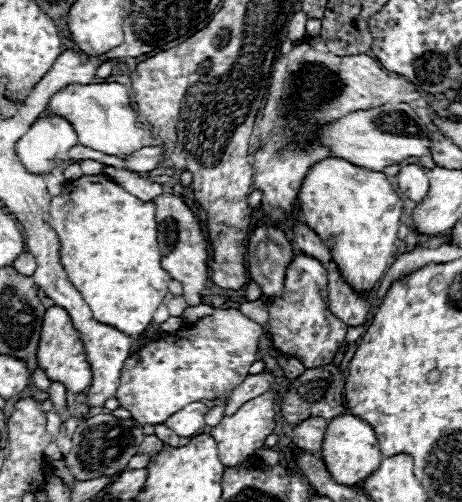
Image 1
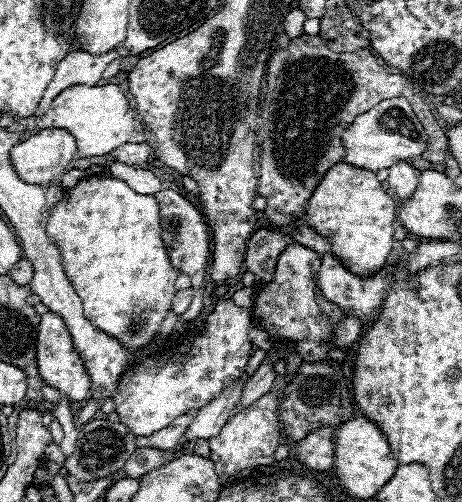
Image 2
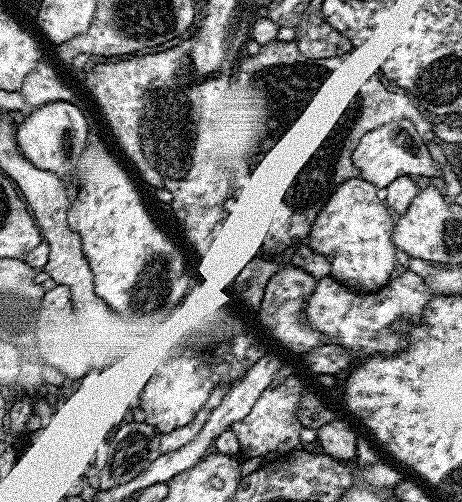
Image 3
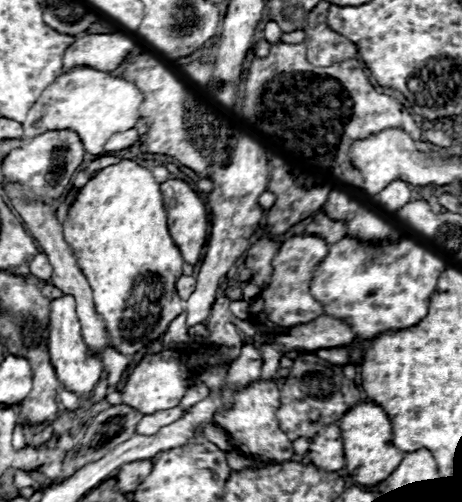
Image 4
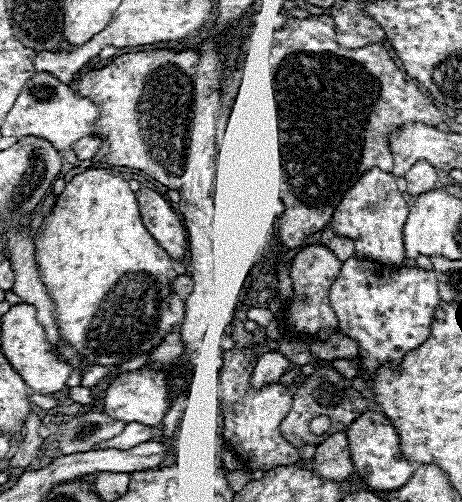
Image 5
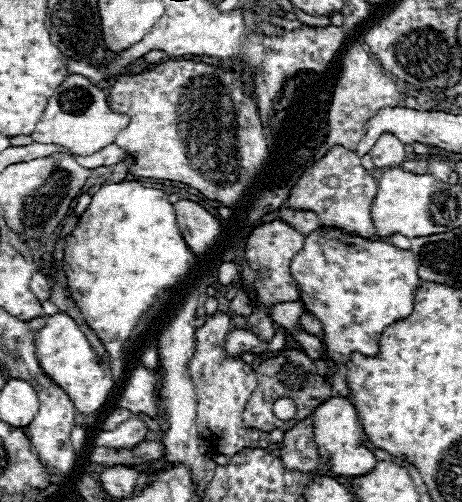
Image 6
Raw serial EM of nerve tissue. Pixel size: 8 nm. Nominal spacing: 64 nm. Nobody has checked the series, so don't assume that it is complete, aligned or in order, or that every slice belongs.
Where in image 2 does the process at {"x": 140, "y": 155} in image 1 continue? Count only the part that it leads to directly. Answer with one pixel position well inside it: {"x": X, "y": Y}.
{"x": 135, "y": 154}

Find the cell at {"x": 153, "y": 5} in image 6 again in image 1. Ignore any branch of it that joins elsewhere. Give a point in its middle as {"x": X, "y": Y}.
{"x": 95, "y": 24}

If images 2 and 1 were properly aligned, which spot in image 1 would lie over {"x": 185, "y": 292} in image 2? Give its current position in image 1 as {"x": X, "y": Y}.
{"x": 180, "y": 294}

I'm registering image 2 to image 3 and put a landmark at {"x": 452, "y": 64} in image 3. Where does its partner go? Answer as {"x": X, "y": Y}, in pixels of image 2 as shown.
{"x": 445, "y": 47}

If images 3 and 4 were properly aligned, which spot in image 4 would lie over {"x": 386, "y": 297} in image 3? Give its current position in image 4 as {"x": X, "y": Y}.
{"x": 401, "y": 258}

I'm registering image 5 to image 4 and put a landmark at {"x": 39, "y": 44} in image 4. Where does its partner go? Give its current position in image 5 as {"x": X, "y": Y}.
{"x": 11, "y": 58}

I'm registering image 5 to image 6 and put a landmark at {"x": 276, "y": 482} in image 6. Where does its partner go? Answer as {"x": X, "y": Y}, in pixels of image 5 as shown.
{"x": 308, "y": 495}

